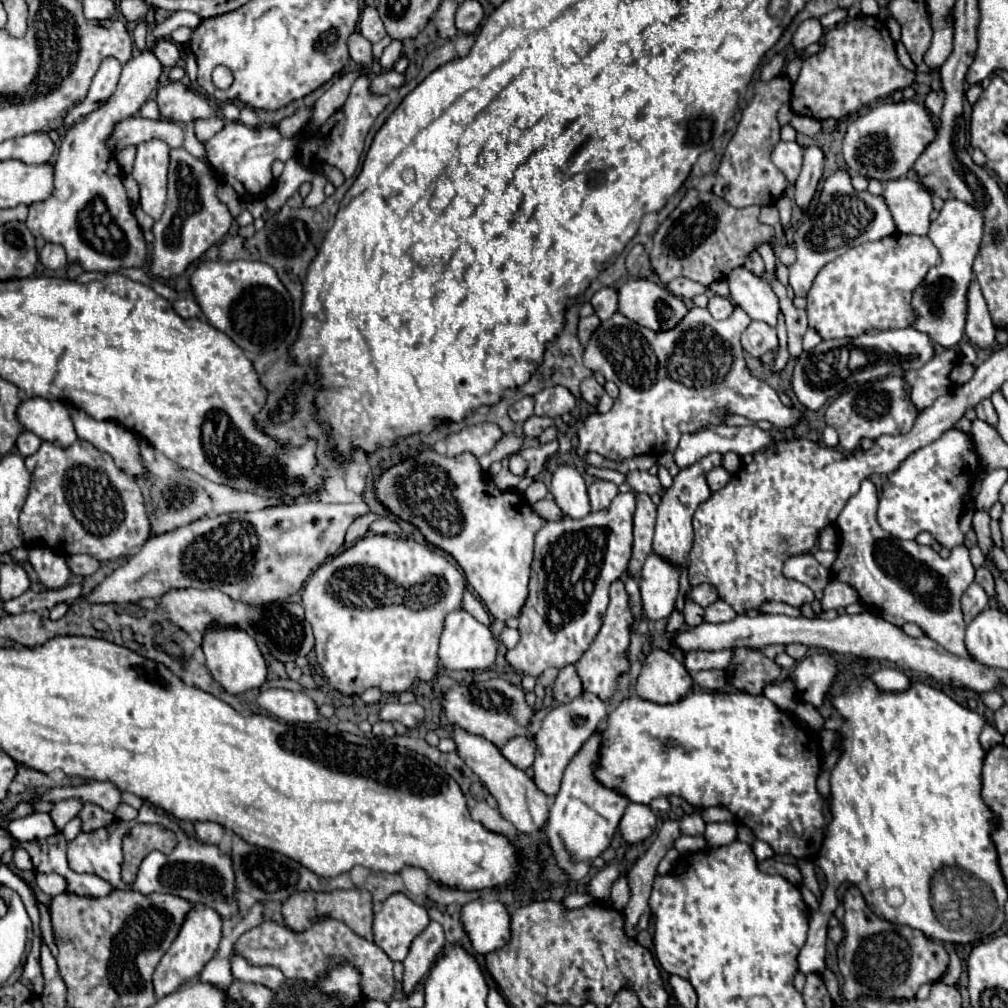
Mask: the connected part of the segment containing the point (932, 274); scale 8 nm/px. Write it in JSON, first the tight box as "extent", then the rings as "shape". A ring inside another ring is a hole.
{"extent":[911,199,983,349],"shape":[[[949,199],[945,201],[939,217],[931,221],[927,237],[939,251],[939,265],[931,267],[921,285],[913,291],[911,307],[915,311],[915,321],[911,323],[913,329],[925,333],[935,345],[951,349],[961,343],[965,335],[965,319],[967,319],[967,291],[973,281],[971,265],[979,253],[981,237],[983,237],[983,217],[981,211],[973,209],[971,205]]]}

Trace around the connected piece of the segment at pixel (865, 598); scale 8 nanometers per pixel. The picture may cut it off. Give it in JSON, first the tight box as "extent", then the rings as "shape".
{"extent":[831,479,973,657],"shape":[[[865,479],[861,483],[861,489],[847,501],[845,509],[839,513],[835,523],[841,531],[843,543],[839,547],[837,561],[831,567],[835,579],[853,585],[861,595],[859,599],[869,609],[883,611],[879,615],[885,617],[885,621],[893,621],[893,625],[917,623],[927,633],[927,637],[937,641],[943,649],[949,649],[949,653],[957,657],[971,657],[963,643],[965,621],[961,613],[961,595],[973,583],[973,565],[969,559],[969,549],[965,545],[957,545],[953,547],[950,557],[943,559],[931,547],[919,545],[917,541],[901,541],[891,533],[887,533],[885,529],[881,529],[881,525],[877,523],[877,505],[879,505],[877,489],[869,479]]]}

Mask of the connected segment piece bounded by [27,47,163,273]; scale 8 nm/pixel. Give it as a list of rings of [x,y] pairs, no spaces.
[[[147,47],[123,65],[117,91],[109,101],[77,121],[63,137],[55,161],[55,193],[51,199],[29,207],[27,225],[35,237],[57,243],[65,249],[71,263],[79,263],[85,271],[115,273],[119,269],[141,269],[147,263],[147,243],[143,231],[131,211],[129,197],[121,183],[121,167],[107,147],[115,125],[139,113],[141,105],[157,89],[163,65]]]

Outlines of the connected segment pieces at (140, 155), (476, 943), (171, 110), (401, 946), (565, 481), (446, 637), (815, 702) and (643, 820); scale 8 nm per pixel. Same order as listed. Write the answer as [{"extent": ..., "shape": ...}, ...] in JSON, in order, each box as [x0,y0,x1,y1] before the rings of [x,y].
[{"extent":[131,141,169,221],"shape":[[[145,141],[137,145],[131,175],[139,183],[141,209],[155,221],[161,219],[167,201],[167,167],[169,147],[163,141]]]},{"extent":[461,899,511,955],"shape":[[[475,899],[461,911],[463,927],[473,949],[487,955],[511,939],[511,915],[501,901]]]},{"extent":[157,83,215,123],"shape":[[[169,83],[157,91],[157,103],[161,117],[171,119],[175,123],[187,123],[195,119],[209,119],[215,117],[213,107],[207,103],[205,97],[193,93],[183,83]]]},{"extent":[373,893,429,961],"shape":[[[391,893],[383,901],[381,911],[373,915],[373,943],[393,961],[403,961],[413,937],[417,937],[425,925],[429,925],[425,907],[413,903],[403,893]]]},{"extent":[549,465,591,519],"shape":[[[559,465],[553,471],[549,491],[553,493],[561,511],[573,519],[581,519],[591,511],[585,481],[581,473],[571,465]]]},{"extent":[439,611,497,671],"shape":[[[453,611],[445,619],[445,629],[439,641],[439,663],[447,671],[483,671],[495,663],[497,641],[489,627],[481,625],[467,611]]]},{"extent":[789,653,837,707],"shape":[[[815,653],[799,661],[791,669],[789,679],[793,681],[801,701],[811,703],[813,707],[821,707],[825,693],[831,689],[837,673],[837,663],[831,655]]]},{"extent":[619,803,657,843],"shape":[[[629,803],[619,821],[619,831],[627,843],[641,843],[655,831],[655,825],[657,817],[649,809],[649,805]]]}]

